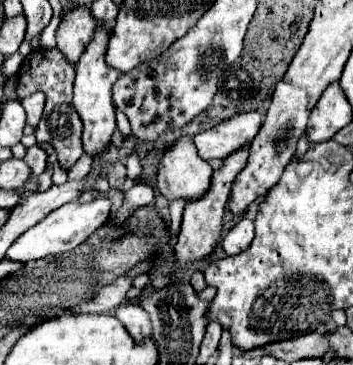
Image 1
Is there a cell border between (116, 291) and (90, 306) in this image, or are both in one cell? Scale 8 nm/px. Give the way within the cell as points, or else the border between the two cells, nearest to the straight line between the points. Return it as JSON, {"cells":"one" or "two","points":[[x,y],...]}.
{"cells":"one","points":[[106,305]]}

